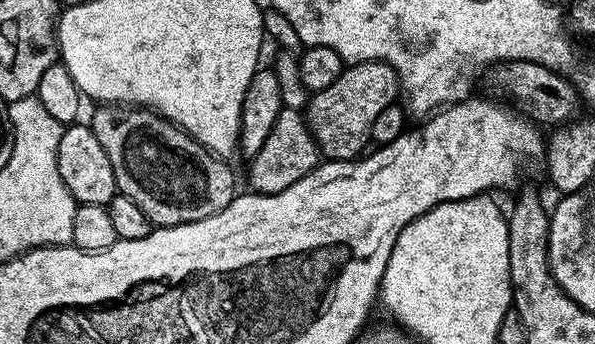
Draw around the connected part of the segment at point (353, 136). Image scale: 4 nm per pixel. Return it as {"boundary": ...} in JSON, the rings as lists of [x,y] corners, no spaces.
{"boundary":[[[355,62],[347,65],[340,80],[324,88],[324,92],[313,94],[306,103],[306,124],[321,157],[336,162],[359,157],[371,145],[370,133],[376,116],[380,116],[384,108],[395,105],[399,101],[398,94],[400,98],[398,74],[387,62]]]}

